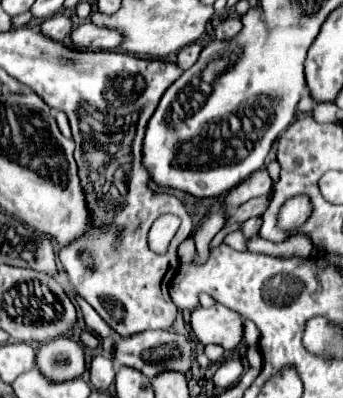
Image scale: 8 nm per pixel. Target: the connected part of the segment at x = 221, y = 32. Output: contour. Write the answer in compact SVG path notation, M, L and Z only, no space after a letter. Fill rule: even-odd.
M226 18L214 28L214 34L216 38L232 38L232 34L236 34L240 28L242 28L242 22L238 18Z

